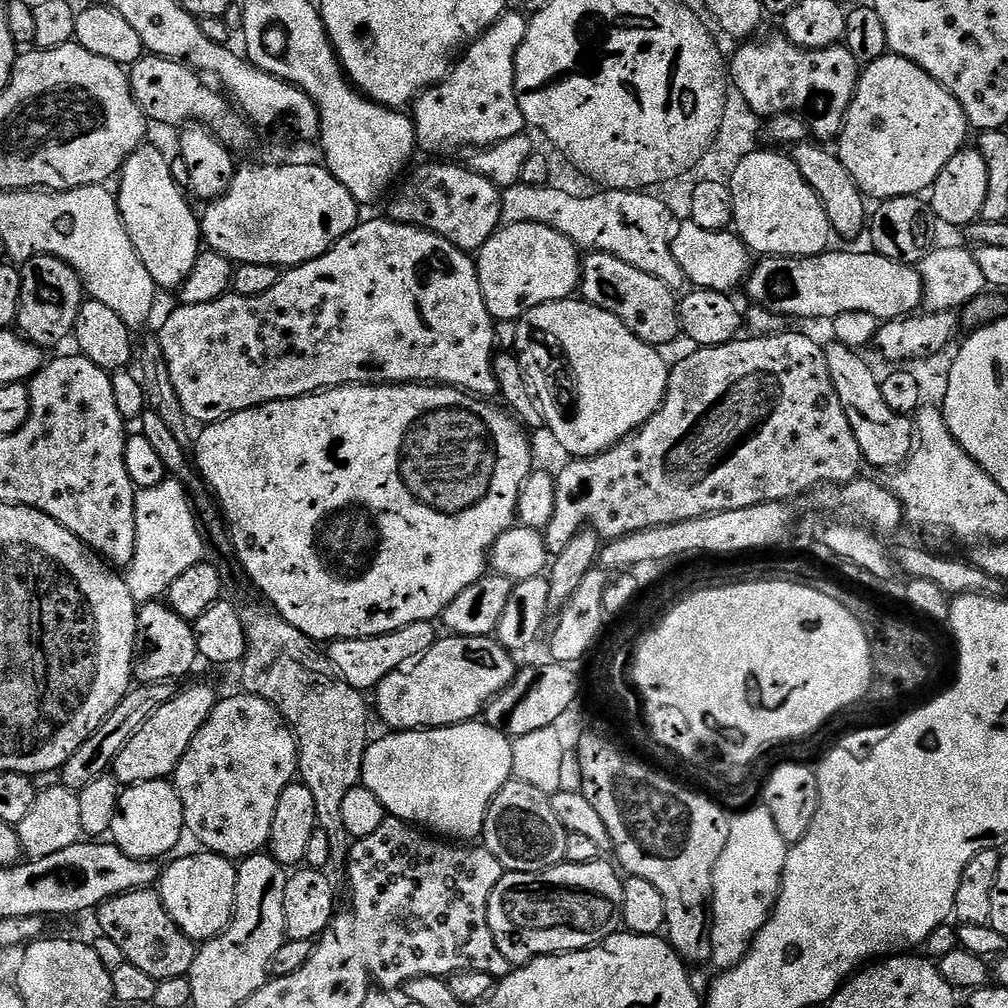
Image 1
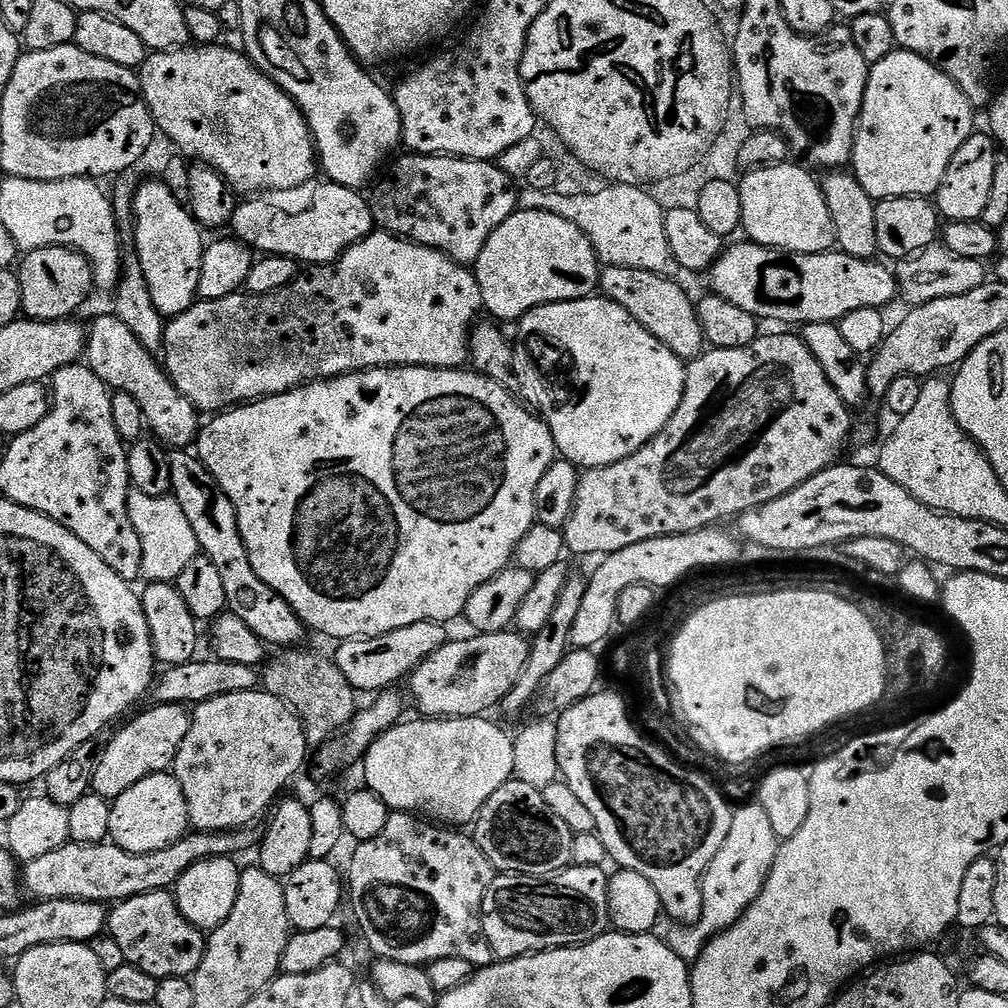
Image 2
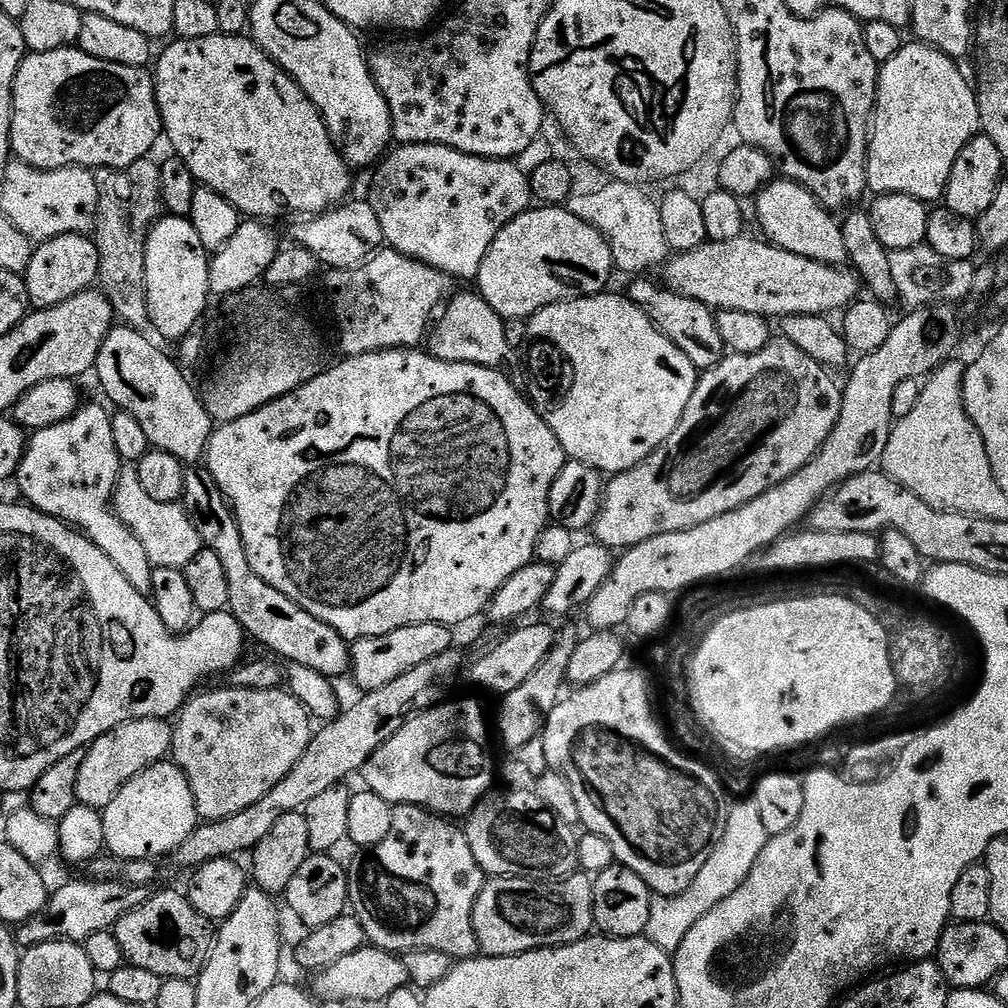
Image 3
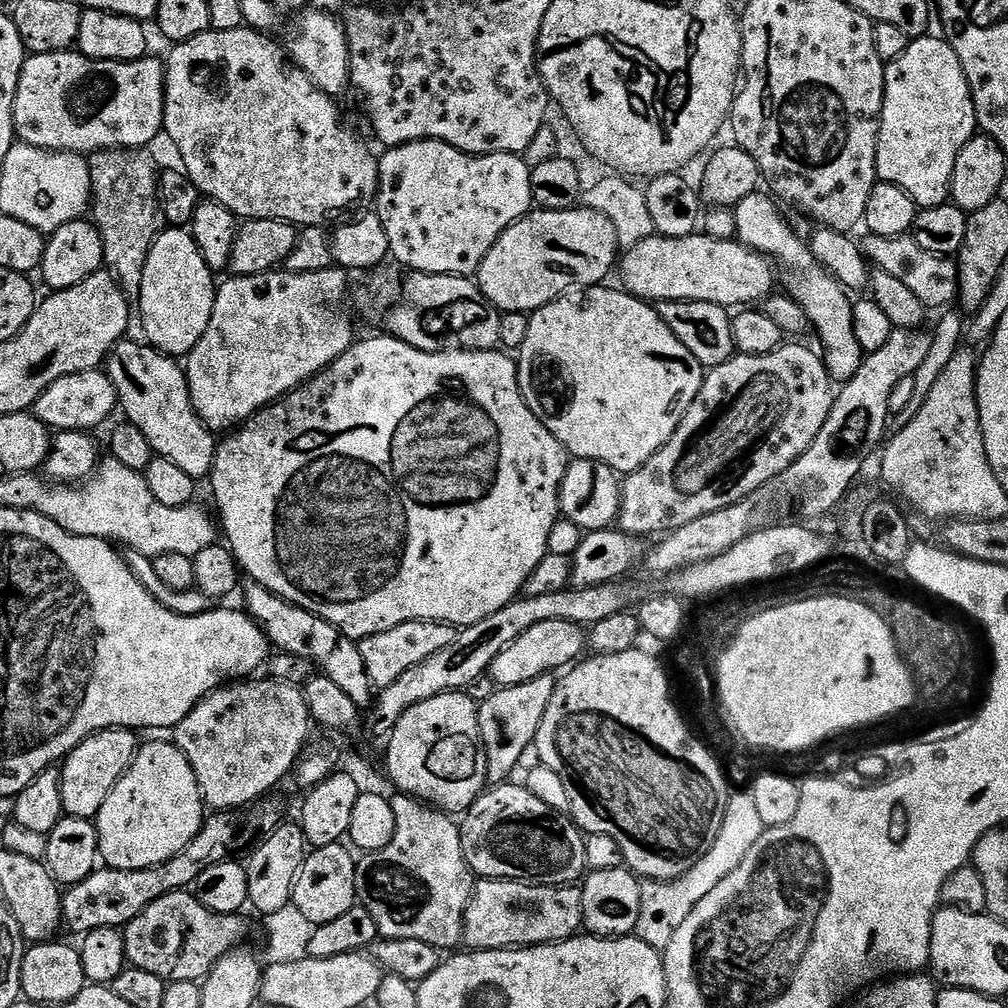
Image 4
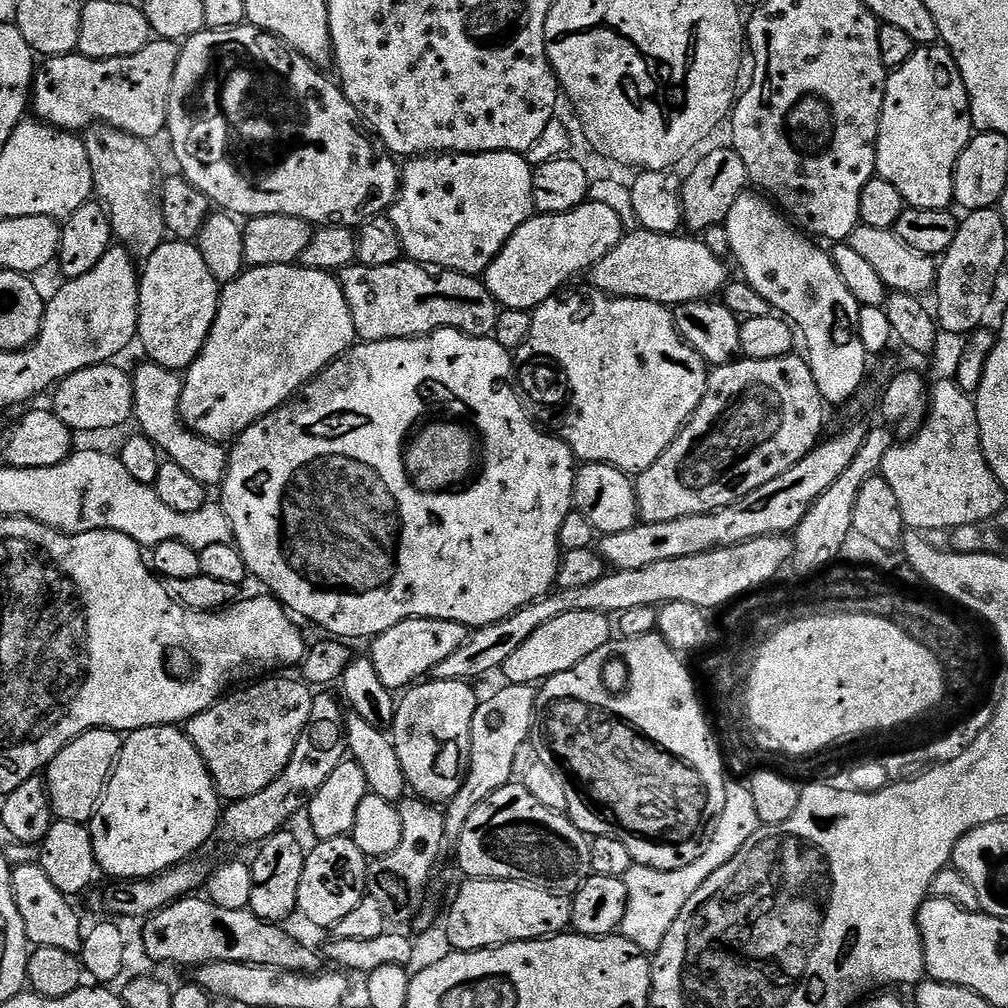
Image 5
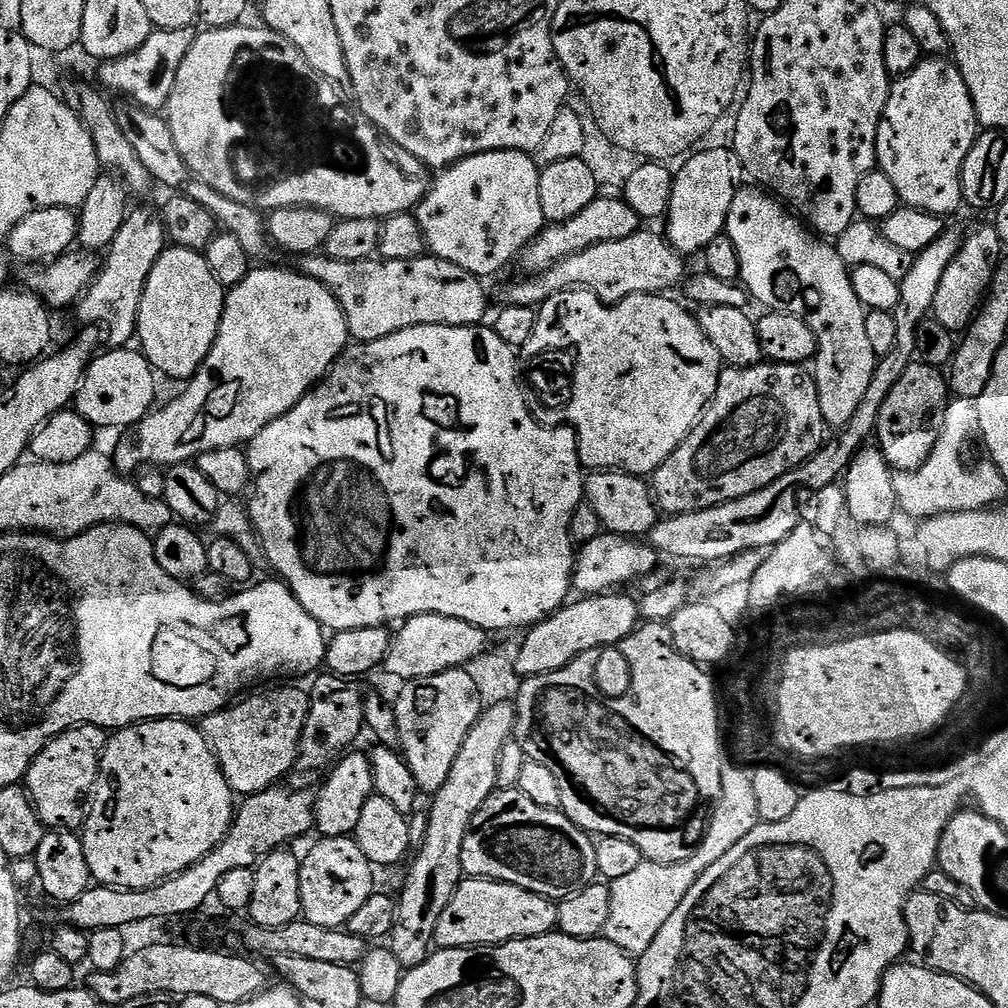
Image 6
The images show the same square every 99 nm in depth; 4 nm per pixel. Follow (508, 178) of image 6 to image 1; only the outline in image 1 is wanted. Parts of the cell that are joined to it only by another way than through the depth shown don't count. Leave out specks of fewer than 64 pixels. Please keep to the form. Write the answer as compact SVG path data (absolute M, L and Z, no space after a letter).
M424 164L410 176L391 193L392 201L391 196L387 201L387 219L424 228L427 232L446 238L446 242L469 254L479 253L481 246L501 227L501 189L497 188L494 182L482 178L482 174L473 172L471 167Z

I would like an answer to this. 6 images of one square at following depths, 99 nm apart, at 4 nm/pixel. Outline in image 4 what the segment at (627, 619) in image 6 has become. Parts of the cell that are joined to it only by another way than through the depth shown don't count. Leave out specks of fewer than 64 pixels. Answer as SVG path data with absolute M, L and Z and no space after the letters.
M538 622L538 626L530 626L526 634L521 634L513 644L506 646L506 650L502 650L502 654L498 654L498 658L494 658L487 675L492 676L493 685L513 688L522 682L530 682L530 678L567 669L581 659L580 651L583 648L586 648L586 632L581 625L574 622Z

